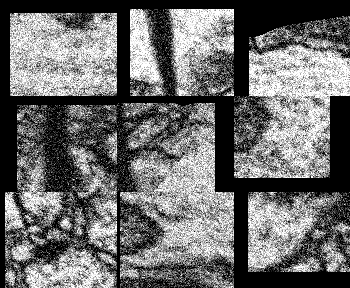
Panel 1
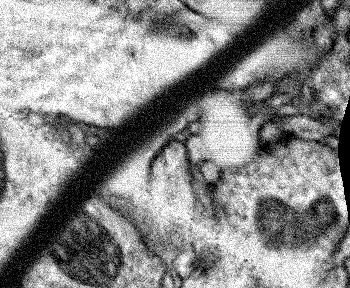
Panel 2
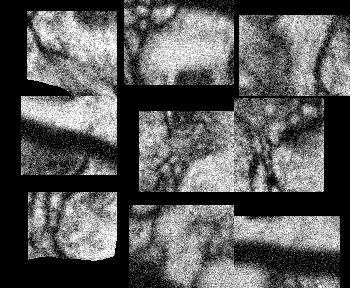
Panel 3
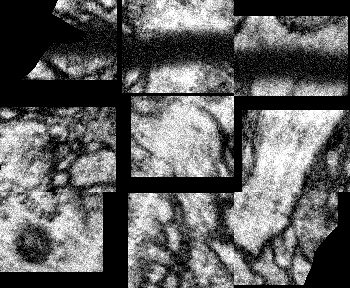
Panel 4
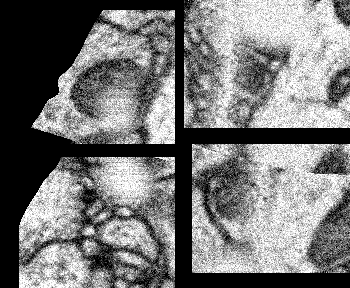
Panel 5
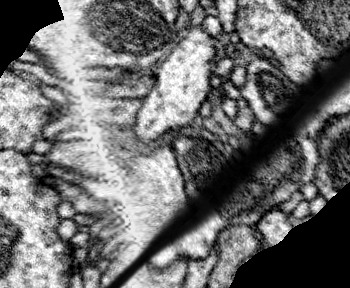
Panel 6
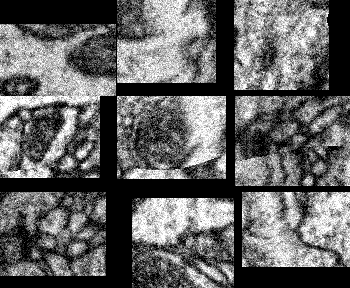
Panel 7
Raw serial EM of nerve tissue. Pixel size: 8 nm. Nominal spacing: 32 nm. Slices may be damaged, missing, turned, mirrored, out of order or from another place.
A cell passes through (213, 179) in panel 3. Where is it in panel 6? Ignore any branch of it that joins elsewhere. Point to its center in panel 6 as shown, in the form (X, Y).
(180, 87)

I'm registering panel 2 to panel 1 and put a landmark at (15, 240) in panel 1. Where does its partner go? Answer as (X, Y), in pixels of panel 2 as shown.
(178, 245)

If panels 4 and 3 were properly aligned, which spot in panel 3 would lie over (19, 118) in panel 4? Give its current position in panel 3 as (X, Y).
(274, 179)

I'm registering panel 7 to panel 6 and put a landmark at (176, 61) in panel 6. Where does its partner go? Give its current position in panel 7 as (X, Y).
(154, 235)

